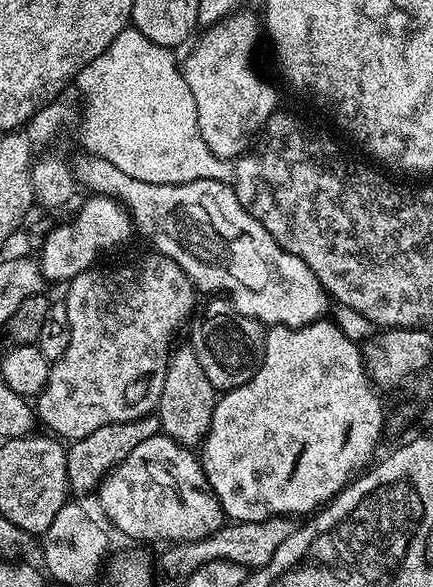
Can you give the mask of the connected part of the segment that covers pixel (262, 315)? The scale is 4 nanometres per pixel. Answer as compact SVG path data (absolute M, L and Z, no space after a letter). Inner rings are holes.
M81 154L81 159L74 163L76 181L86 192L105 195L119 200L131 214L131 220L137 232L141 231L146 238L152 239L157 252L173 259L190 277L197 292L226 293L234 309L246 317L254 317L259 323L278 327L305 327L329 314L330 296L314 277L310 265L294 257L266 233L266 229L238 201L235 190L227 182L219 179L199 179L189 183L151 183L138 181L110 165L97 155Z

